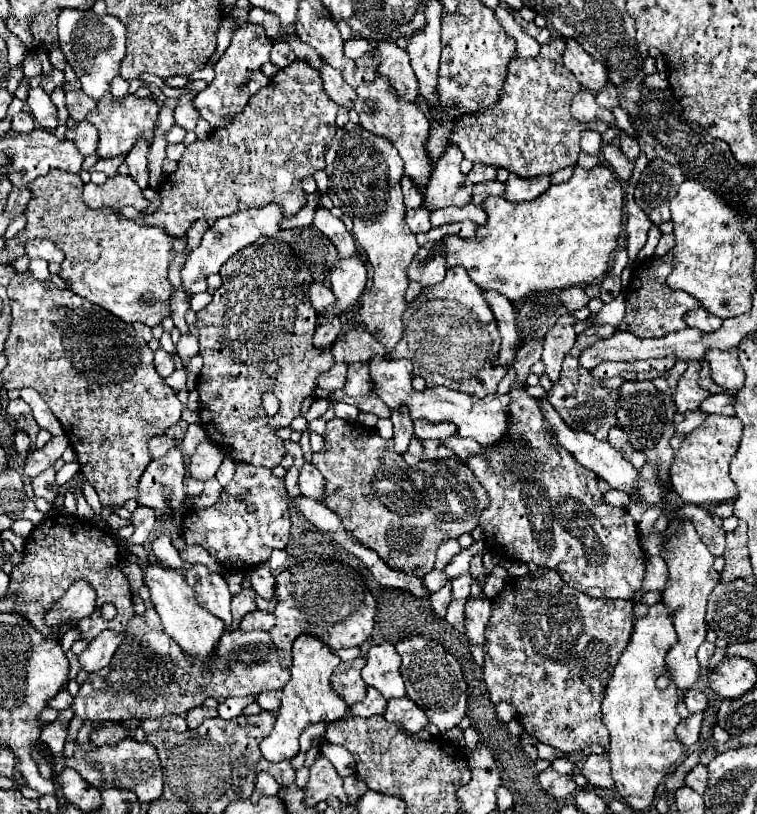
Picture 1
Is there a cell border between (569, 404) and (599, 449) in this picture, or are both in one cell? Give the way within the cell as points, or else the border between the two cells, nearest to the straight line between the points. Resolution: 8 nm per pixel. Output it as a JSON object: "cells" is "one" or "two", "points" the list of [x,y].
{"cells":"two","points":[[547,396],[550,404],[560,413],[560,416],[563,418],[563,421],[566,421],[567,425],[588,431],[598,440],[607,440]]}

